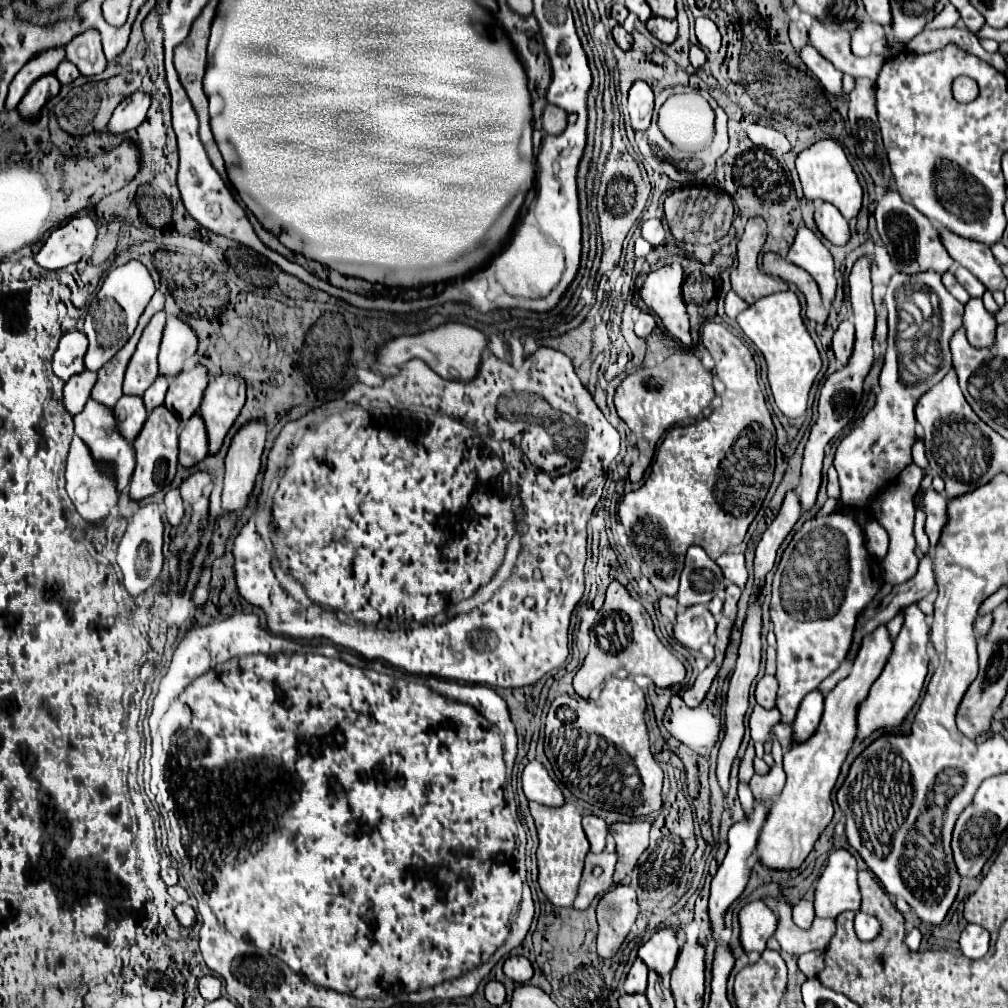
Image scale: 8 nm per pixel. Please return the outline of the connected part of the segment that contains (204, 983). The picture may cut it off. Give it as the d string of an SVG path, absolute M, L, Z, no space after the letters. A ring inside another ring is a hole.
M204 976L198 980L198 992L206 1002L220 998L220 980L214 976Z

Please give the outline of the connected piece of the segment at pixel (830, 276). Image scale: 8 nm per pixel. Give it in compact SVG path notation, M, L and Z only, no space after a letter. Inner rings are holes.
M806 224L798 226L796 238L786 258L792 264L804 268L818 282L822 300L826 306L830 306L836 292L836 270L834 270L832 254L820 242L820 238L810 228L806 228Z

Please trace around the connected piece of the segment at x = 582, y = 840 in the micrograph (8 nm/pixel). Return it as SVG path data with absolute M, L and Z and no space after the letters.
M530 802L530 812L536 822L538 830L538 884L544 892L544 896L558 908L570 908L574 904L574 898L578 896L578 882L582 878L584 870L584 858L590 850L590 844L586 840L586 834L582 830L582 816L576 810L574 804L564 804L560 808L542 806L536 802Z

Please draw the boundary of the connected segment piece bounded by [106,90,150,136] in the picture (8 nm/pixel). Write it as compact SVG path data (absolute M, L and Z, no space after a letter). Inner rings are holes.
M134 92L132 96L128 96L112 114L110 122L108 122L108 134L118 136L118 134L126 134L130 130L136 130L142 120L146 118L150 106L150 98L144 92Z

